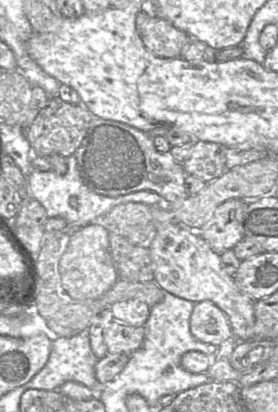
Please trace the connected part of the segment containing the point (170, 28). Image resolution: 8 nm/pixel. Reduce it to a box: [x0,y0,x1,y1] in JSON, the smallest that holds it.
[140,16,191,58]

